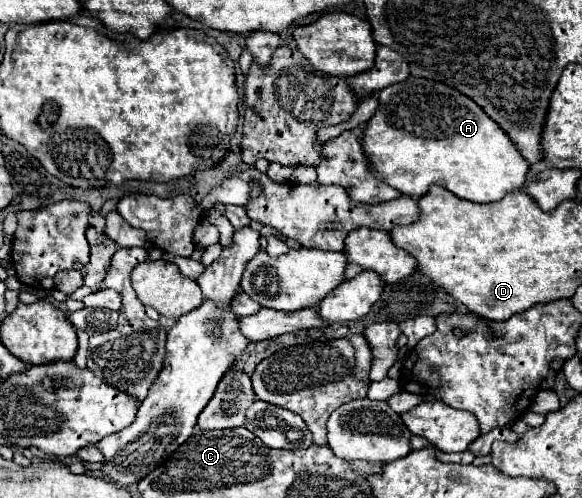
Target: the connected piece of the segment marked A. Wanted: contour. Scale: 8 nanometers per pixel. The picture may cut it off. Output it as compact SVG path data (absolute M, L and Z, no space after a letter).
M408 77L406 81L390 85L378 93L378 109L366 123L362 149L372 169L382 175L384 183L414 199L426 195L430 185L440 185L460 199L472 203L494 203L506 193L520 189L528 173L528 163L514 149L508 135L472 99L466 99L466 95L442 83L416 77Z

